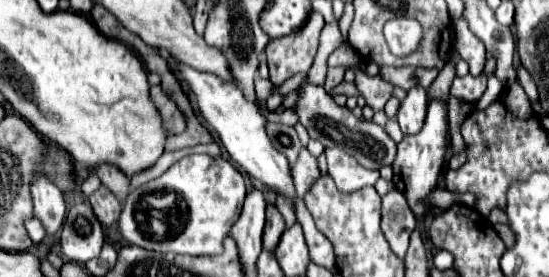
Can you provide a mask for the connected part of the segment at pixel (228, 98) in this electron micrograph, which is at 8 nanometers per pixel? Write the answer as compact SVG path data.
M179 65L179 73L177 75L187 85L189 93L195 97L197 107L201 111L201 117L219 135L219 139L221 139L223 147L227 149L227 153L231 155L231 159L245 173L249 173L251 177L259 179L261 183L271 187L275 193L283 195L285 199L289 199L293 203L295 191L293 191L293 177L291 177L289 161L285 159L285 155L281 155L271 145L271 139L269 139L269 135L265 131L267 119L259 111L259 105L247 101L243 91L237 85L227 83L223 79L217 79L217 75L199 73L193 67L185 67L185 65Z

